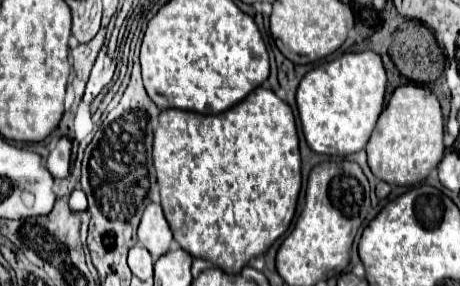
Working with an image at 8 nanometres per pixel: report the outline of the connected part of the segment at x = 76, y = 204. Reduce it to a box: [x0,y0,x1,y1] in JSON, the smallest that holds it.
[70,190,88,212]

